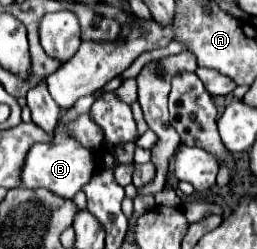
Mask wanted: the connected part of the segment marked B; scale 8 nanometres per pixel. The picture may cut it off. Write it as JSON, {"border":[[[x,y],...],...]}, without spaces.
{"border":[[[94,95],[78,99],[76,105],[74,105],[74,109],[68,111],[66,121],[60,125],[58,135],[54,137],[54,141],[52,143],[36,143],[30,149],[30,153],[26,157],[26,163],[24,163],[24,169],[22,169],[22,185],[26,189],[46,187],[46,189],[50,189],[52,193],[56,193],[56,195],[60,195],[64,199],[72,199],[78,191],[82,191],[82,185],[88,183],[88,177],[92,177],[92,173],[94,173],[94,159],[92,159],[92,153],[86,147],[82,147],[80,143],[74,143],[74,139],[68,137],[62,127],[68,121],[76,119],[76,115],[84,113],[84,111],[76,111],[78,107],[92,107],[94,101],[96,101]]]}

